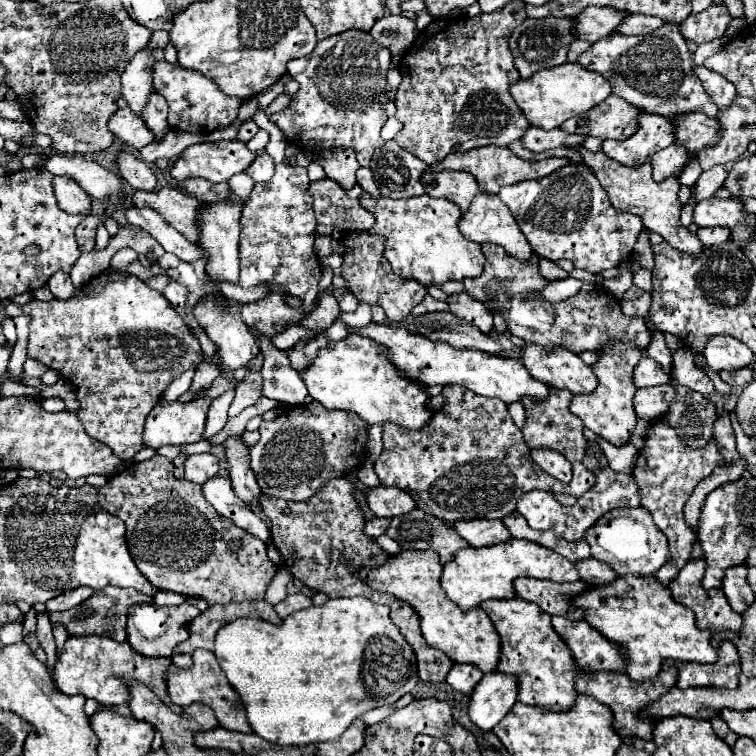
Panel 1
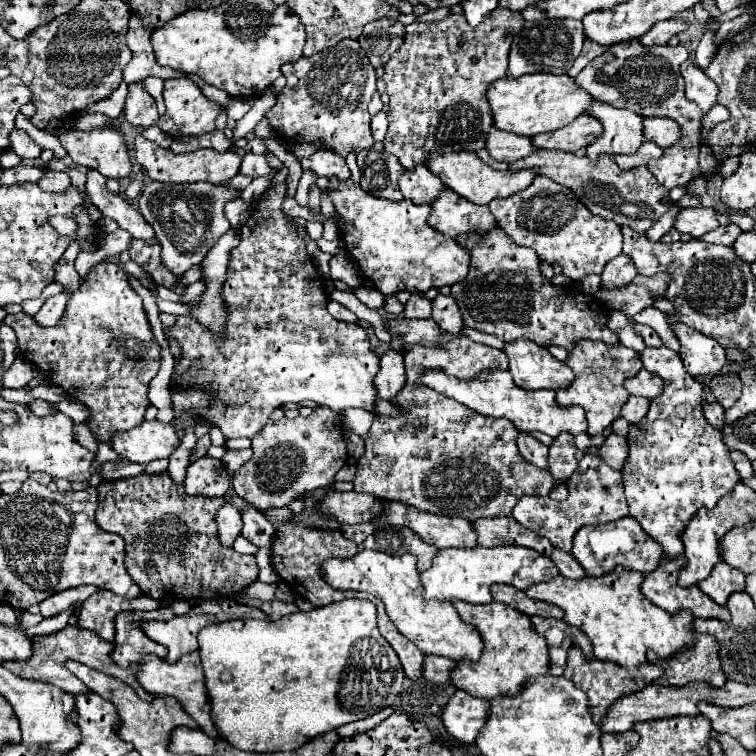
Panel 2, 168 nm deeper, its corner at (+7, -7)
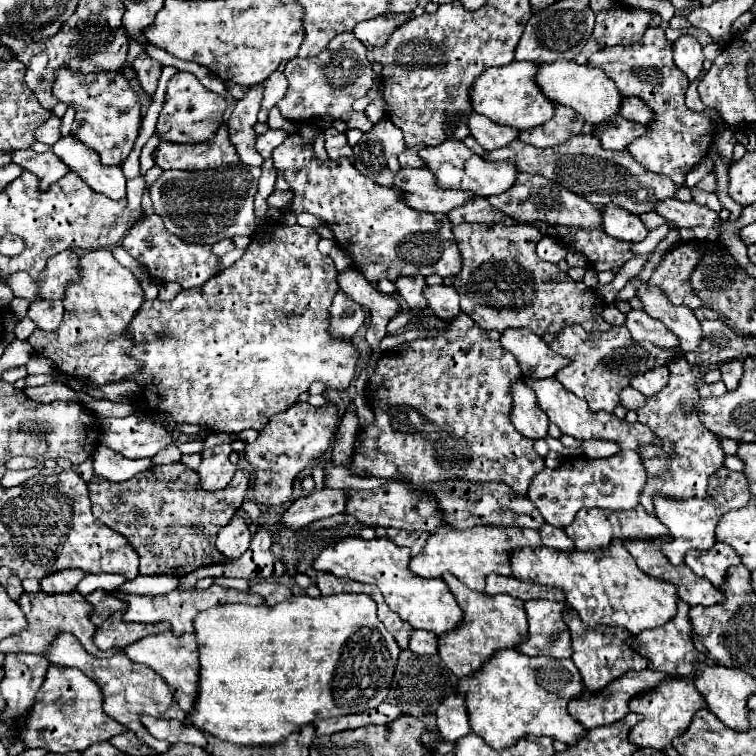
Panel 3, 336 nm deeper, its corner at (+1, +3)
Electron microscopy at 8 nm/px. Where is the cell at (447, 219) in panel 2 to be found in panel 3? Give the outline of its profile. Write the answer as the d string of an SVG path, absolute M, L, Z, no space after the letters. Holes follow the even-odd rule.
M423 167L399 169L393 177L393 185L403 193L403 201L407 201L411 209L427 213L449 213L473 197L473 193L467 191L439 187L429 169Z

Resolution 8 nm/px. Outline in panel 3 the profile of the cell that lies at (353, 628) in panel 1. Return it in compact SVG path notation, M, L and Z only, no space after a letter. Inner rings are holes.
M339 593L331 597L309 597L309 595L295 595L291 601L283 601L275 607L251 607L251 605L219 605L211 607L193 621L195 637L199 643L199 693L195 699L193 709L189 711L189 719L197 729L203 729L211 733L213 737L237 745L275 745L283 741L287 735L291 735L295 729L299 729L305 723L311 723L313 719L327 719L327 717L339 717L339 715L351 715L351 713L363 713L367 709L377 707L381 701L385 701L393 671L399 657L399 647L393 639L393 635L383 627L383 623L377 619L377 605L369 595L363 593Z

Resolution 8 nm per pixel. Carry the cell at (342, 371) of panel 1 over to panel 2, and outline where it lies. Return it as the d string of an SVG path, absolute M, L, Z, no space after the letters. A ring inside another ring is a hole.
M269 183L269 187L261 193L259 201L255 203L253 207L253 213L251 217L247 219L247 223L241 227L241 243L231 251L231 261L229 261L229 271L227 271L227 283L223 287L223 297L229 305L229 319L227 319L227 337L215 337L213 339L213 333L205 331L197 321L193 321L191 317L177 317L173 329L171 329L171 335L181 343L181 349L183 349L183 359L179 361L177 365L177 371L179 371L179 385L181 389L173 389L173 409L175 409L175 419L173 423L177 425L179 429L179 435L183 437L183 427L181 427L181 421L179 421L179 415L183 411L193 411L193 415L201 421L207 421L211 425L217 425L221 427L225 439L231 439L231 437L253 437L257 435L257 431L261 431L261 427L267 423L271 411L275 411L279 405L283 403L295 403L295 405L301 405L303 401L315 401L317 405L327 405L331 407L333 411L341 413L349 407L361 407L361 409L367 409L367 411L373 411L375 413L375 401L377 401L377 387L373 383L375 375L379 373L379 357L371 351L371 345L369 345L369 339L367 339L367 333L361 325L357 323L345 323L345 321L339 321L339 319L333 319L325 307L325 279L323 275L317 271L311 255L305 251L305 243L303 239L299 237L297 233L297 225L289 221L289 215L285 215L285 211L281 211L281 201L287 197L287 183L281 183L281 185L273 185Z

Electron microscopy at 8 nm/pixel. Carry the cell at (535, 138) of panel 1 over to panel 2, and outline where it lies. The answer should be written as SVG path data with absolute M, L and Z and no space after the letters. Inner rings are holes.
M491 129L487 135L487 151L497 161L513 163L517 159L529 157L531 153L537 151L537 147L533 147L531 137L505 133L501 129Z

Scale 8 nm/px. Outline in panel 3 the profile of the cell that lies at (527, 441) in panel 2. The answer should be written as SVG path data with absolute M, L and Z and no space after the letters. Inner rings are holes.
M519 379L515 385L511 385L511 397L513 397L513 409L511 409L511 423L519 433L523 433L529 439L543 439L547 435L549 419L539 409L535 401L535 393L527 385L523 385L523 379Z

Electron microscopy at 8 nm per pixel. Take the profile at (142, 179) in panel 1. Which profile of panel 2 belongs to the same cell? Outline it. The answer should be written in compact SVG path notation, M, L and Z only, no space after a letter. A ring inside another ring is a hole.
M105 125L93 131L65 131L59 135L59 141L77 165L83 165L87 169L97 169L107 179L129 179L133 173L127 145L123 141L123 135L115 129L115 125Z

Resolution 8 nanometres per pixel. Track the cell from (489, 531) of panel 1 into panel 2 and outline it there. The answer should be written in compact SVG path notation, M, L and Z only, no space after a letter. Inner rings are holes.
M385 501L385 511L375 523L389 523L389 525L405 525L413 529L423 541L435 545L437 549L447 547L475 547L477 533L473 531L473 523L459 517L441 517L417 511L415 507L407 507L403 503Z

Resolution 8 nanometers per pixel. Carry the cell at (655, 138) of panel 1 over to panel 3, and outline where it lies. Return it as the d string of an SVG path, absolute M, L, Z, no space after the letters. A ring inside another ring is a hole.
M559 59L559 61L551 61L551 63L539 61L537 67L539 69L535 75L535 83L539 85L539 89L543 89L543 95L549 97L549 101L553 101L553 103L575 109L593 127L601 125L603 121L609 121L611 117L615 117L619 113L621 93L613 85L613 81L609 81L605 77L605 73L601 69L591 67L591 65L579 65L577 61L567 61L567 59Z

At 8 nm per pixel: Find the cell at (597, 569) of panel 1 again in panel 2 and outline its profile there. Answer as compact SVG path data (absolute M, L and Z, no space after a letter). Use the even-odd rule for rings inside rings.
M555 549L553 555L551 555L551 559L559 567L561 575L565 575L569 579L583 579L585 577L585 571L581 571L581 565L577 563L577 559L573 559L573 555Z

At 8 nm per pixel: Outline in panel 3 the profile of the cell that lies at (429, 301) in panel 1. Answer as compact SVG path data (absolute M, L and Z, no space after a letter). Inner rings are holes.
M415 275L415 277L399 277L399 281L395 281L395 287L397 287L397 293L409 305L409 313L413 317L419 317L419 315L425 313L425 309L427 309L427 301L423 297L425 277L421 277L421 275Z

